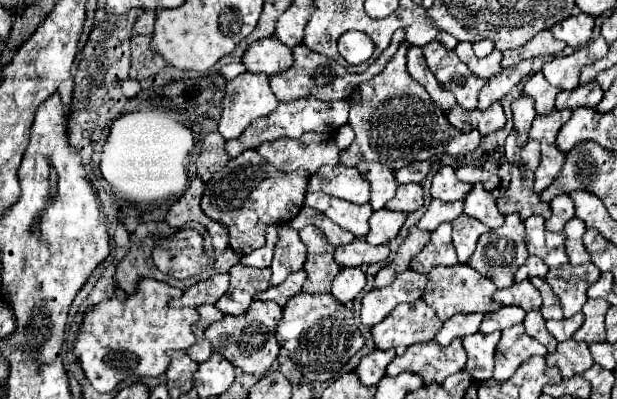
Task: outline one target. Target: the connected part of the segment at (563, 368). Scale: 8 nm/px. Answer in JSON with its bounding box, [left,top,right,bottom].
[547,341,595,377]

